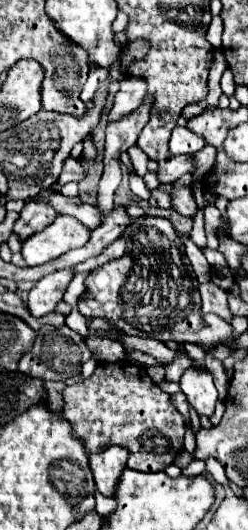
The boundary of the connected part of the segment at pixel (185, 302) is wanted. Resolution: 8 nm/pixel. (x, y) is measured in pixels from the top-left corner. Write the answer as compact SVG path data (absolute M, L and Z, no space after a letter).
M142 217L124 233L128 237L128 249L122 259L114 259L86 277L86 291L78 299L78 309L86 319L106 319L126 335L158 339L158 341L190 341L212 345L232 339L230 325L222 329L210 329L202 321L198 281L186 257L184 243L174 231L172 223L162 217Z

